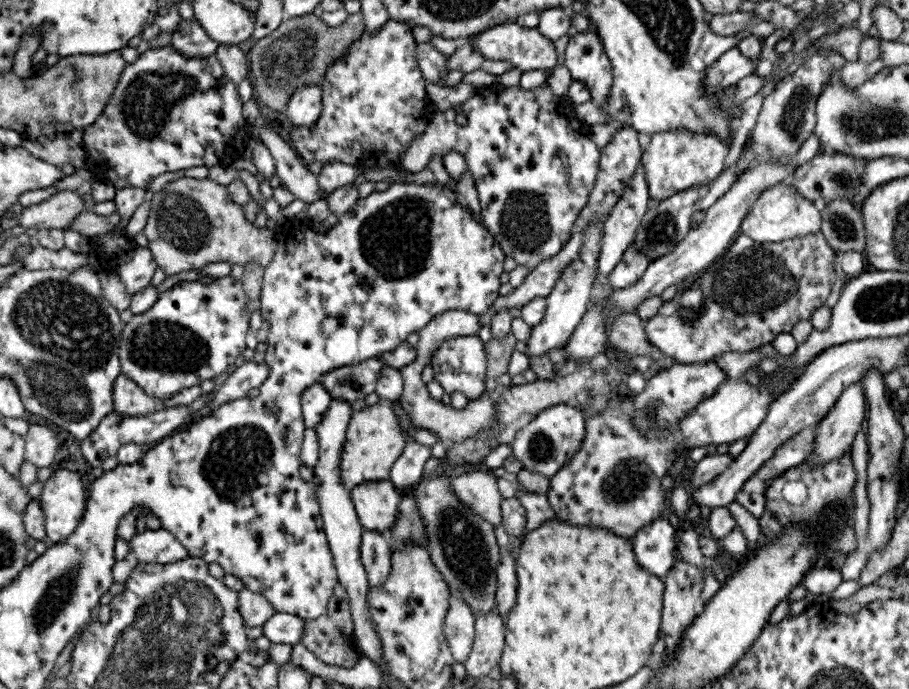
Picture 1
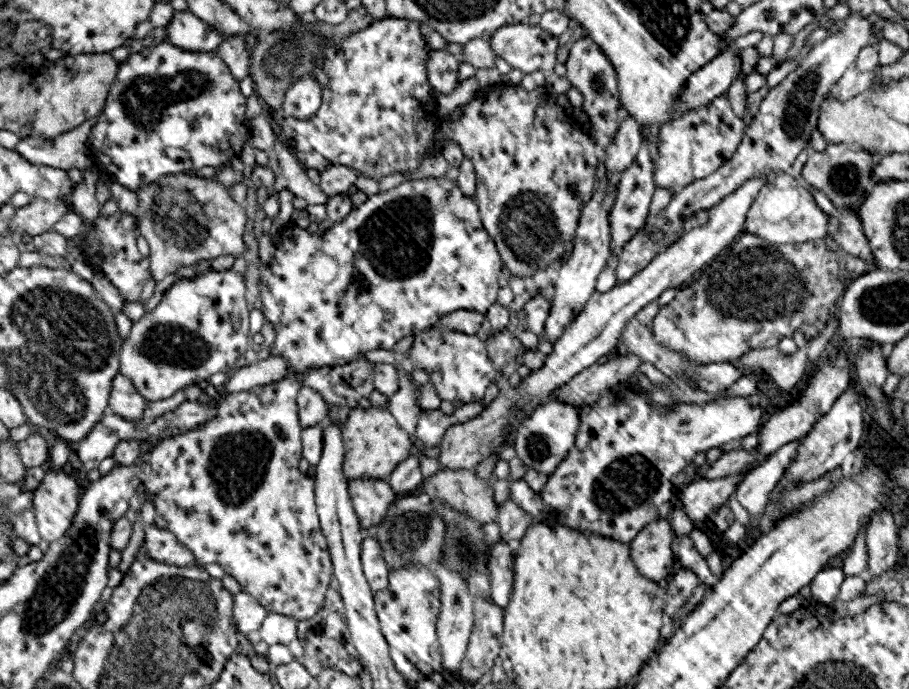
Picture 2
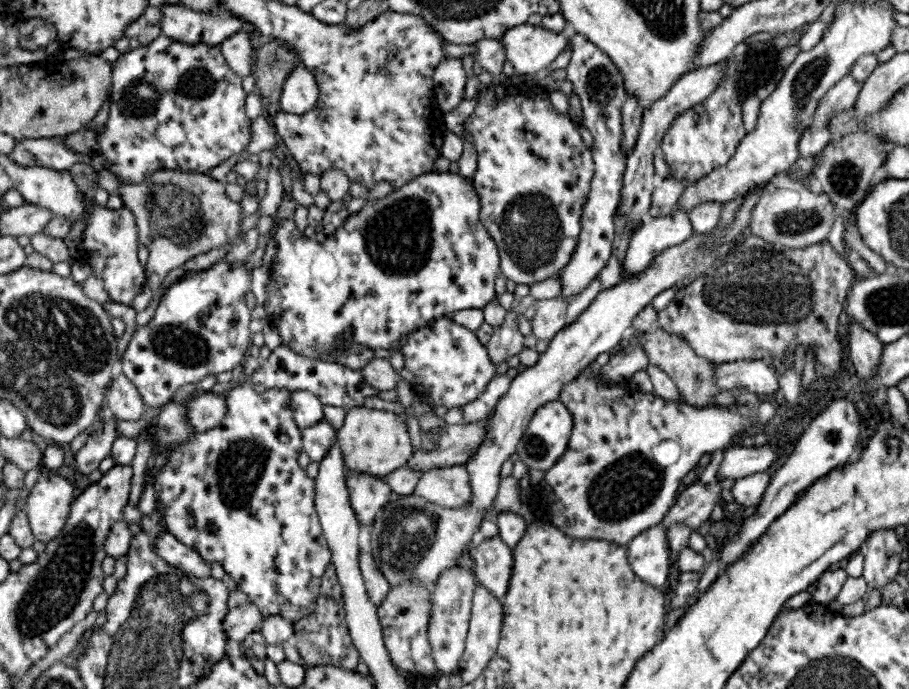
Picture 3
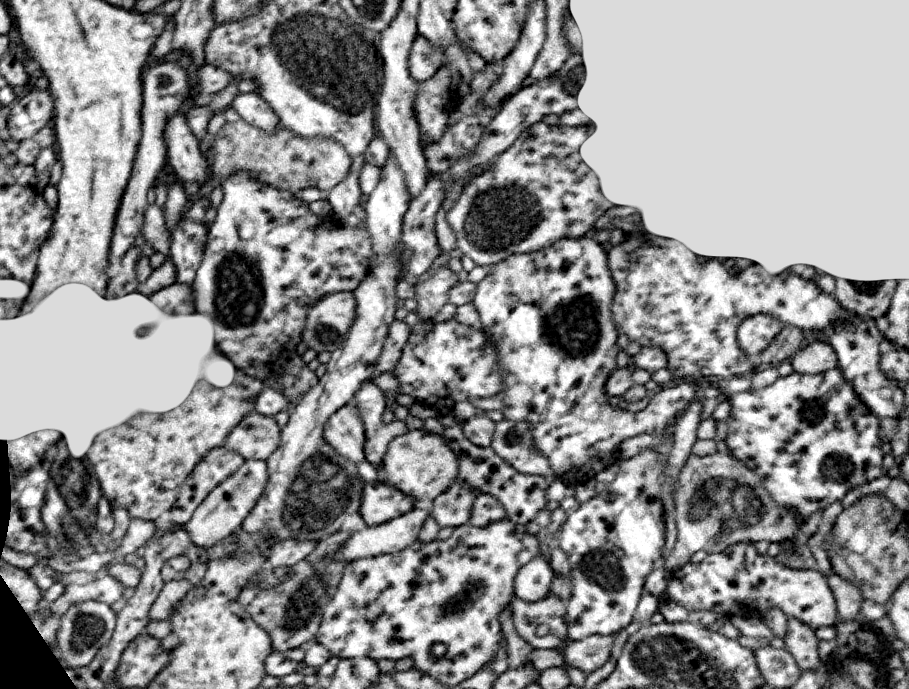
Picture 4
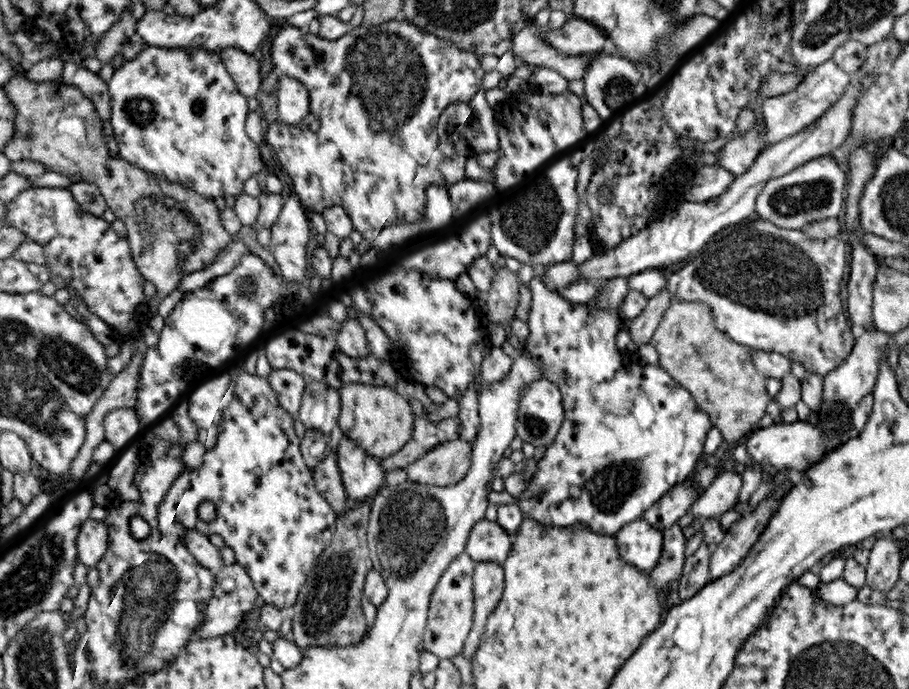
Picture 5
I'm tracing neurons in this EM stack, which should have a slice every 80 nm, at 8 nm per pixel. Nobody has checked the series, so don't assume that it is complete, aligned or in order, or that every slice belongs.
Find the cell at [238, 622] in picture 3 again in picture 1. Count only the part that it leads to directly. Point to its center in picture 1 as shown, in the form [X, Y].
[256, 611]

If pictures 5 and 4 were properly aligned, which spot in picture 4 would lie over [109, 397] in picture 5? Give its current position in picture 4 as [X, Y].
[620, 650]

